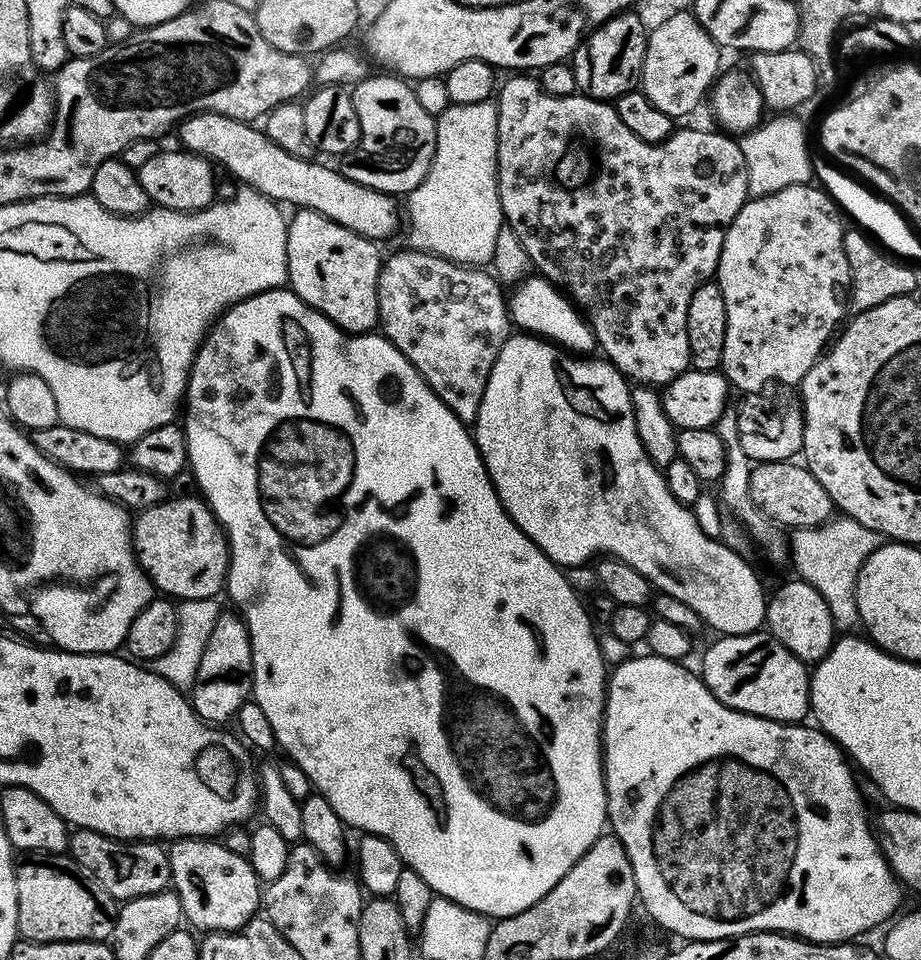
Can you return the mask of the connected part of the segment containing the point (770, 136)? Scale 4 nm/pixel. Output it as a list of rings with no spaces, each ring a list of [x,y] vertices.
[[[776,114],[771,118],[773,120],[765,119],[751,132],[739,137],[742,158],[746,158],[748,195],[752,198],[777,192],[786,186],[809,183],[814,176],[814,160],[808,157],[808,136],[804,133],[803,122],[796,114]]]

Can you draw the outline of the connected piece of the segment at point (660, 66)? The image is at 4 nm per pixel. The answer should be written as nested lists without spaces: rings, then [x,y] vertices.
[[[691,11],[674,14],[662,26],[649,31],[640,75],[642,91],[667,116],[688,116],[703,100],[705,103],[710,89],[715,85],[722,71],[720,54],[722,48],[712,40]]]

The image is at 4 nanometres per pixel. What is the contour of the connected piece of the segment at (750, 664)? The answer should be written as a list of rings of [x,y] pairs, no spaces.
[[[757,630],[741,636],[720,636],[704,652],[698,675],[705,686],[726,706],[751,716],[777,720],[783,724],[798,724],[809,715],[812,706],[812,678],[807,663],[799,660],[767,631]]]

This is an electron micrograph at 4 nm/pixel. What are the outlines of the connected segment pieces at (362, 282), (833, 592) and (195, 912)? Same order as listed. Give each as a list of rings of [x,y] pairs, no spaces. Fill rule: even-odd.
[[[300,210],[296,217],[288,220],[288,237],[286,238],[286,258],[288,259],[288,284],[291,291],[308,307],[321,312],[330,322],[334,322],[343,332],[359,334],[372,332],[380,319],[378,310],[378,274],[382,255],[377,241],[368,240],[362,234],[334,222],[317,212]]]
[[[843,514],[824,524],[813,528],[797,528],[791,533],[790,564],[796,567],[795,575],[822,594],[837,629],[852,630],[855,629],[852,627],[860,624],[858,602],[851,595],[844,596],[844,592],[855,593],[856,579],[866,558],[874,554],[881,543],[882,537],[878,530],[870,530],[870,526],[862,526],[862,522]]]
[[[180,837],[177,840],[173,840],[169,843],[167,853],[168,862],[170,864],[170,870],[172,871],[172,882],[171,887],[174,889],[177,898],[180,900],[180,910],[185,921],[188,920],[193,924],[191,927],[204,928],[205,933],[209,932],[239,932],[249,920],[253,919],[261,911],[262,908],[262,882],[254,874],[254,870],[250,866],[250,862],[245,858],[243,853],[236,853],[226,848],[219,841],[216,840],[205,840],[203,837]]]

